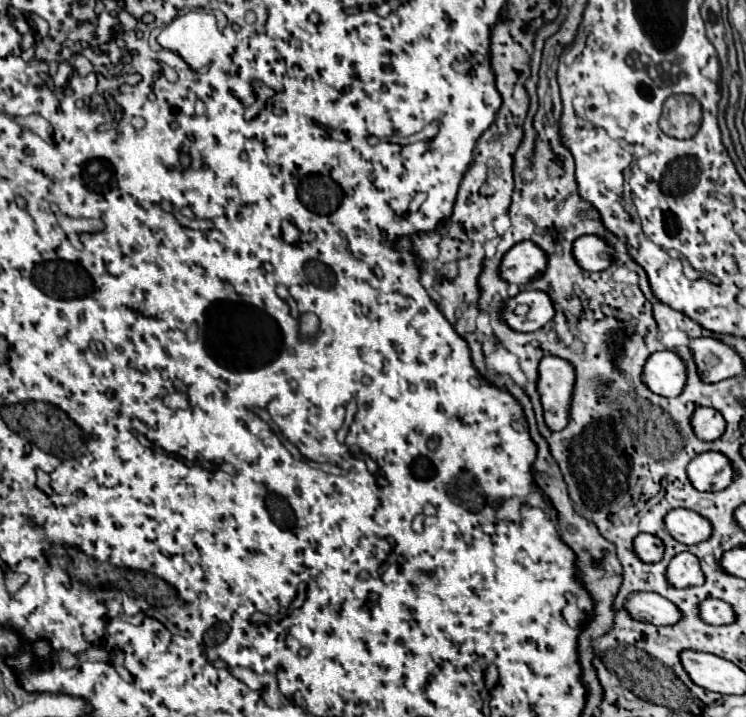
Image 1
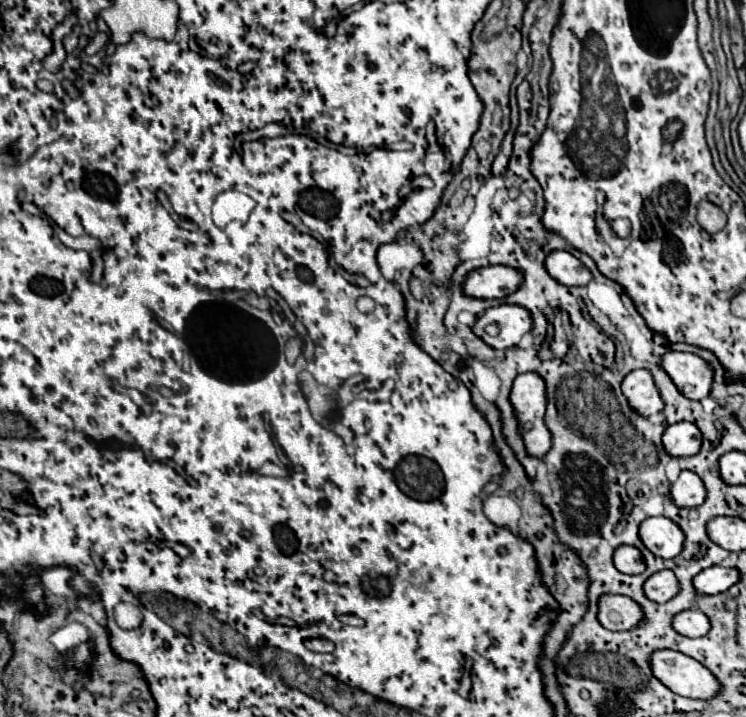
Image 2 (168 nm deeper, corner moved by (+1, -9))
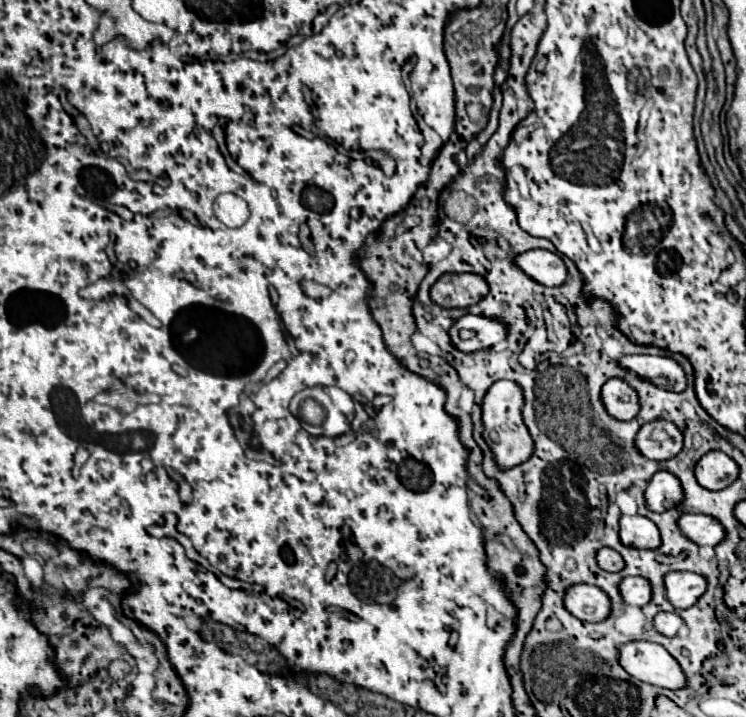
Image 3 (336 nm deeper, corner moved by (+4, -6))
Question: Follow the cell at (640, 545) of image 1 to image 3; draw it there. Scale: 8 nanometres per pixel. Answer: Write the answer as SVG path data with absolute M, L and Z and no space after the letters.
M602 548L598 554L596 554L596 560L598 560L598 566L606 572L620 572L626 564L624 564L624 558L612 550L612 548Z

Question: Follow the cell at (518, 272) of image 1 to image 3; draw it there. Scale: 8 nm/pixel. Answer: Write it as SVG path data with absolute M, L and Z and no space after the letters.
M444 274L430 290L430 298L444 308L468 308L488 292L490 286L480 274Z

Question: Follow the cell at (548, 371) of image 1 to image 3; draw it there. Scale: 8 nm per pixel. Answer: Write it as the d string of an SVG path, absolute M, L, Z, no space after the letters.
M498 380L492 384L492 388L484 396L482 404L482 420L484 420L484 438L492 446L494 458L500 468L512 468L516 464L522 464L532 458L534 454L534 440L522 420L522 408L524 408L524 390L520 384L512 380Z

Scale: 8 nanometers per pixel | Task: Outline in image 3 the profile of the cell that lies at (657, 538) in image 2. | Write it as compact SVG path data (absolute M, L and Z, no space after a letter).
M622 516L620 520L620 540L632 548L656 550L662 544L658 526L644 516Z

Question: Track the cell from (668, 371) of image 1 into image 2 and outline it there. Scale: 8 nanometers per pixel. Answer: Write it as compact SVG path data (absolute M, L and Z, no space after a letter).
M645 369L631 371L621 383L621 391L627 397L629 407L641 417L649 417L663 409L663 399L653 383L651 373Z

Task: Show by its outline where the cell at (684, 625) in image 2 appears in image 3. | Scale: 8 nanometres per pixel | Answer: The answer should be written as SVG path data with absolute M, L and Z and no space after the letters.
M660 612L654 618L654 626L664 636L676 636L680 626L684 626L684 620L678 616L678 612Z

